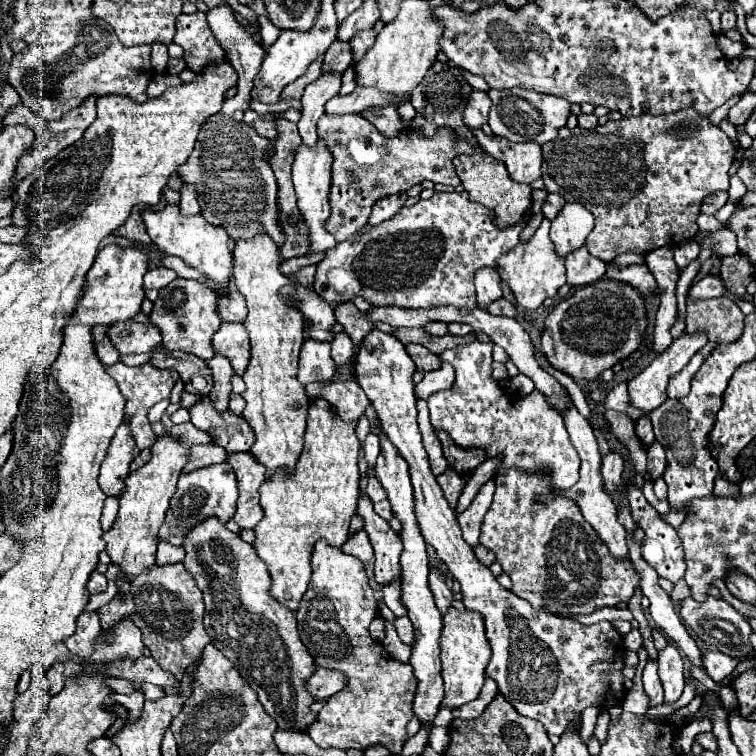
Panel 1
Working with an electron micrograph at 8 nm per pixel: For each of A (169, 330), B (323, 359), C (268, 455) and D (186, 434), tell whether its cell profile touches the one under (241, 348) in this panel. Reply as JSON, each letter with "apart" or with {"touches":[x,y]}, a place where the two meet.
{"A":{"touches":[213,335]},"B":"apart","C":{"touches":[249,346]},"D":"apart"}

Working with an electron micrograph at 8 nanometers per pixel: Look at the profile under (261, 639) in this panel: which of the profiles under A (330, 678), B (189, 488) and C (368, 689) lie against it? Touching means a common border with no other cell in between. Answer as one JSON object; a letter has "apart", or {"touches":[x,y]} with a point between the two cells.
{"A":{"touches":[306,686]},"B":{"touches":[198,525]},"C":{"touches":[303,641]}}

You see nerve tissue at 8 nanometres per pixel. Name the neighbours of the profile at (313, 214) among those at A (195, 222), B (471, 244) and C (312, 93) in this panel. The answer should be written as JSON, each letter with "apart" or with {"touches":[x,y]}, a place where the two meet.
{"A":"apart","B":{"touches":[331,247]},"C":{"touches":[308,144]}}

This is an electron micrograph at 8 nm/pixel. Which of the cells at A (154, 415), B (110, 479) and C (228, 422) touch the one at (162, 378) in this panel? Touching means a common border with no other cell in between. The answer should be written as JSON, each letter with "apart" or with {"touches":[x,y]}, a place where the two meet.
{"A":{"touches":[151,407]},"B":{"touches":[132,433]},"C":"apart"}

